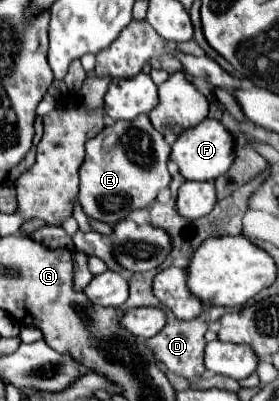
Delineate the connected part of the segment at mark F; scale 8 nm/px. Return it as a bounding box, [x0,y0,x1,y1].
[169,119,235,181]

